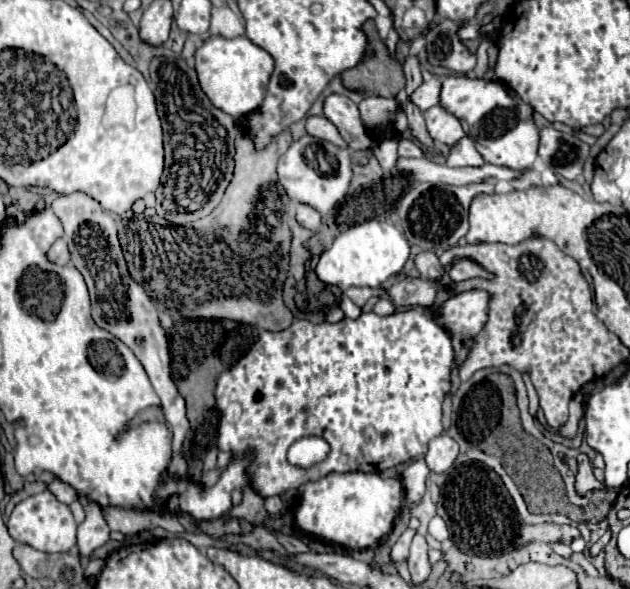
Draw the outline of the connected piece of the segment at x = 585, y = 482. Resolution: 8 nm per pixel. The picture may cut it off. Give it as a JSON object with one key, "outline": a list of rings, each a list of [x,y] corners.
{"outline":[[[579,454],[577,462],[579,462],[579,470],[577,470],[577,476],[575,476],[575,490],[577,490],[579,496],[587,496],[593,490],[607,490],[603,482],[595,480],[593,466],[591,466],[591,462],[585,454]]]}

